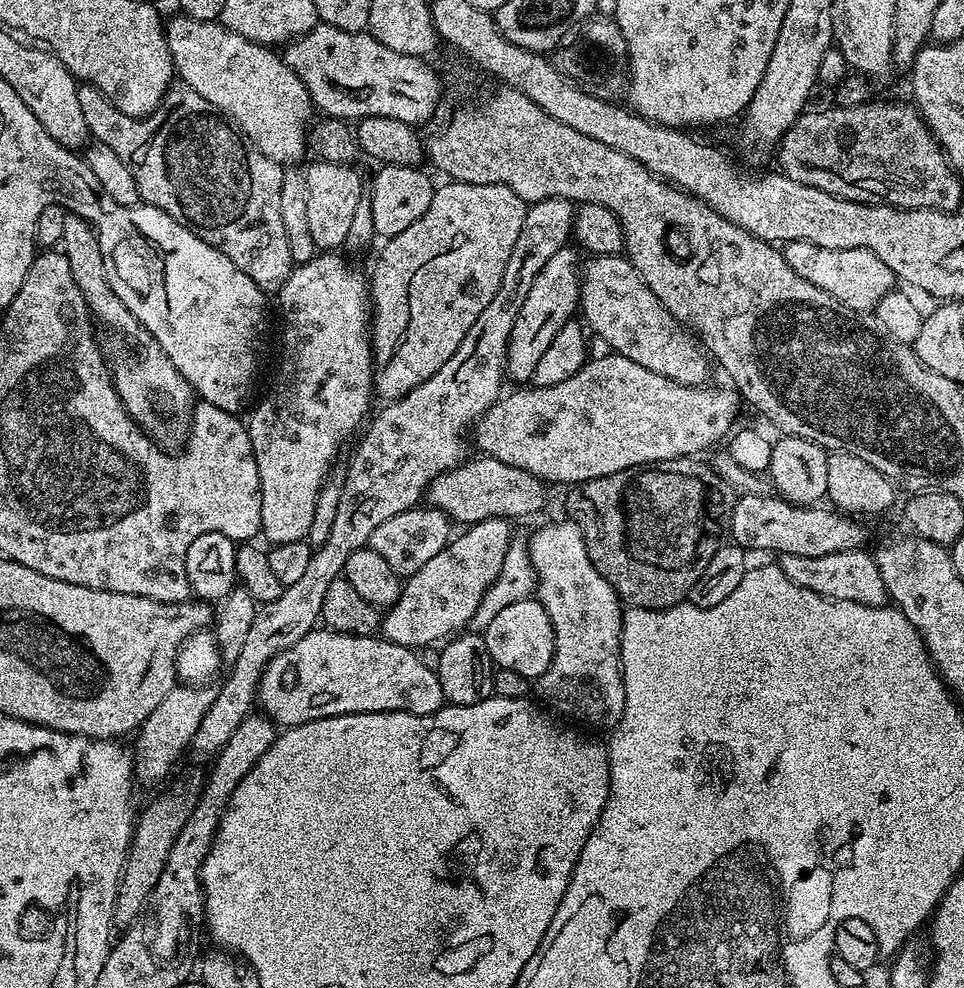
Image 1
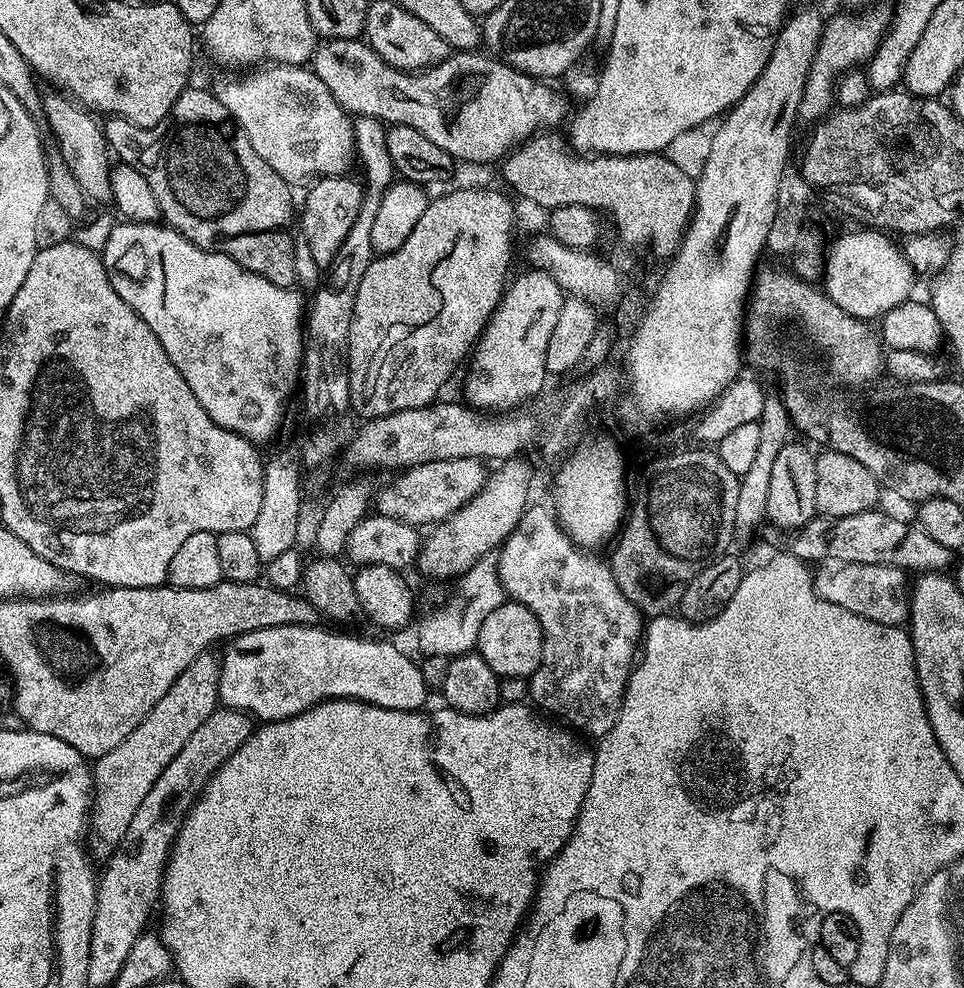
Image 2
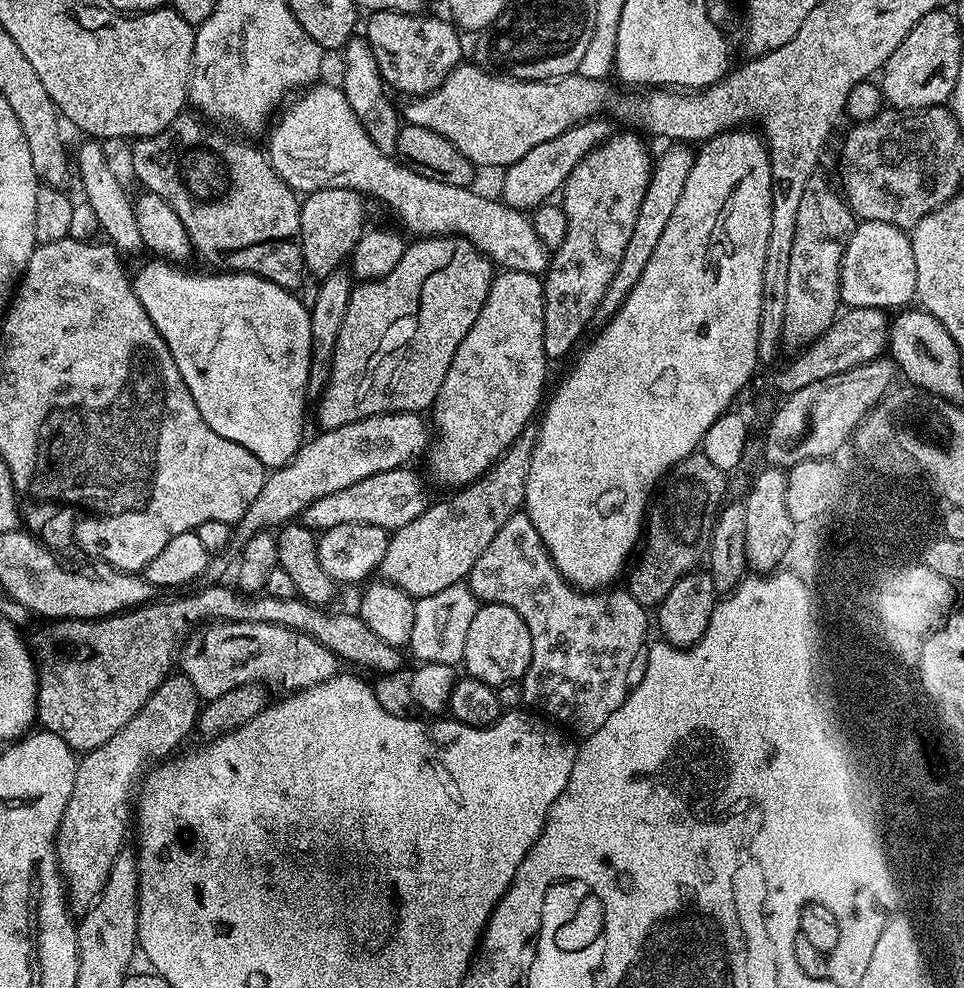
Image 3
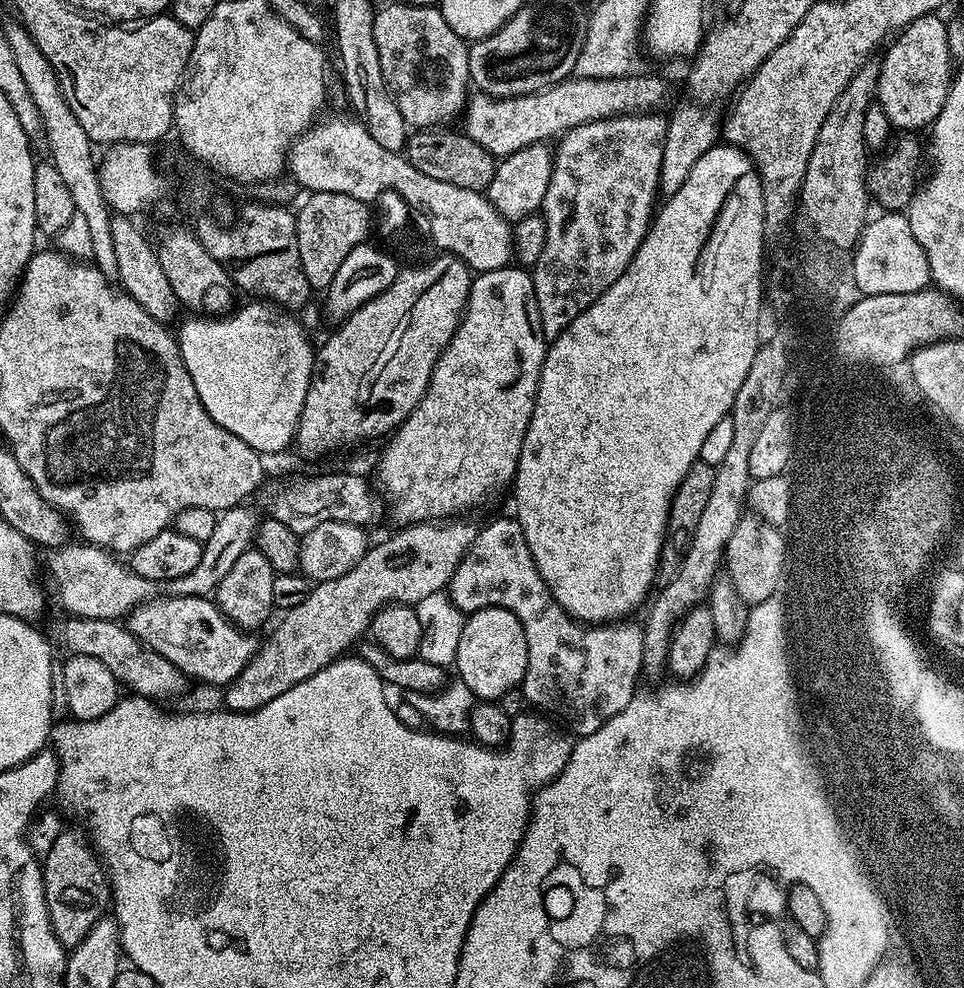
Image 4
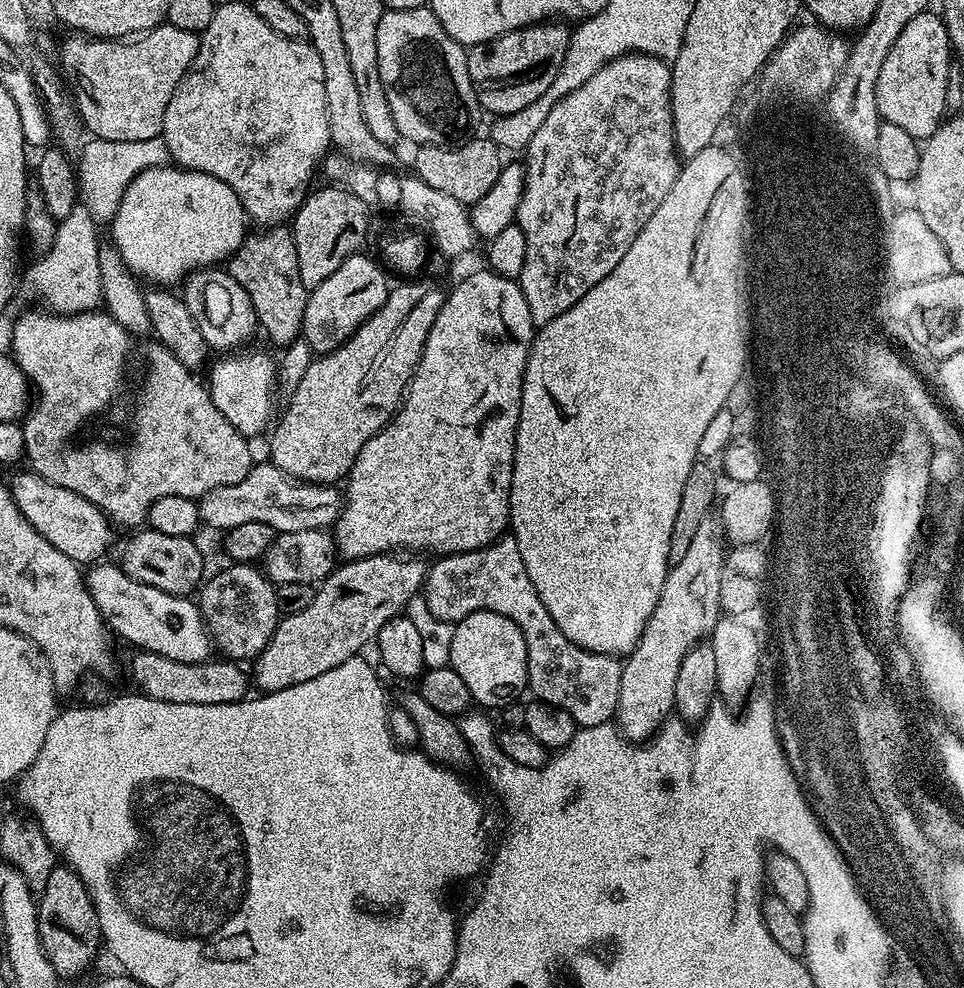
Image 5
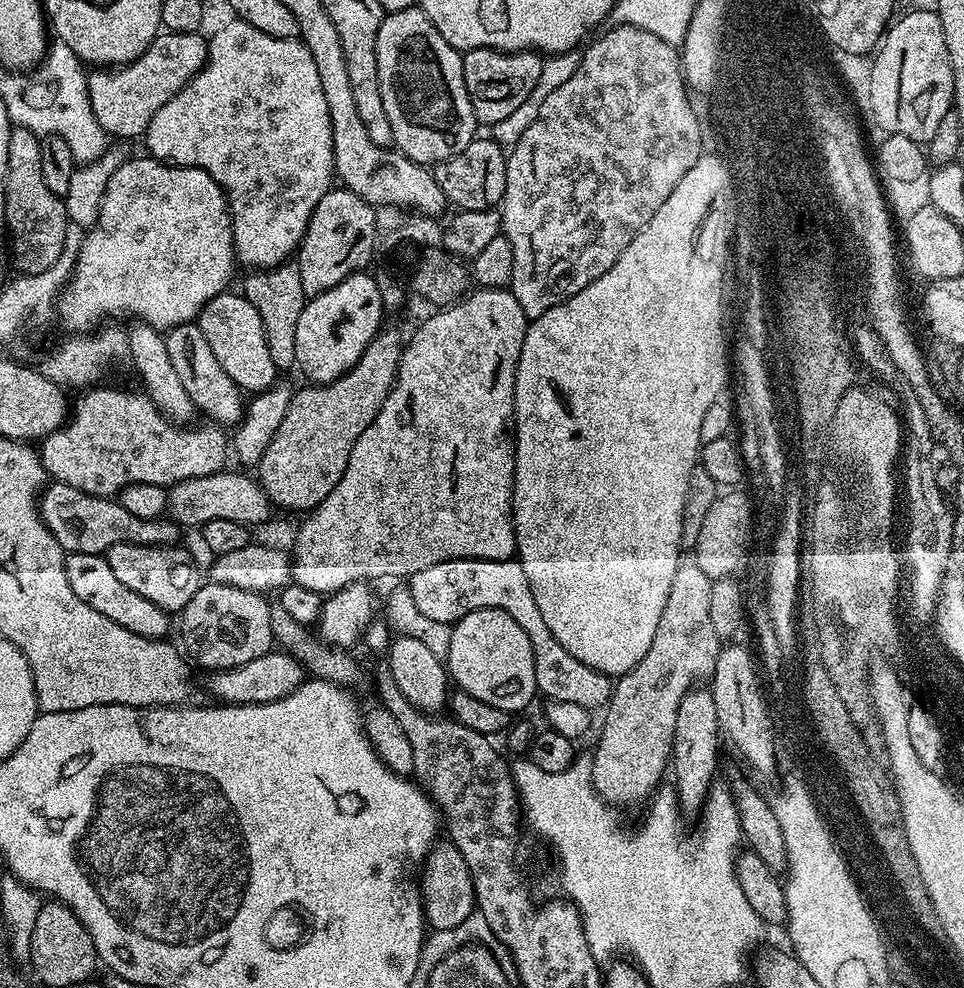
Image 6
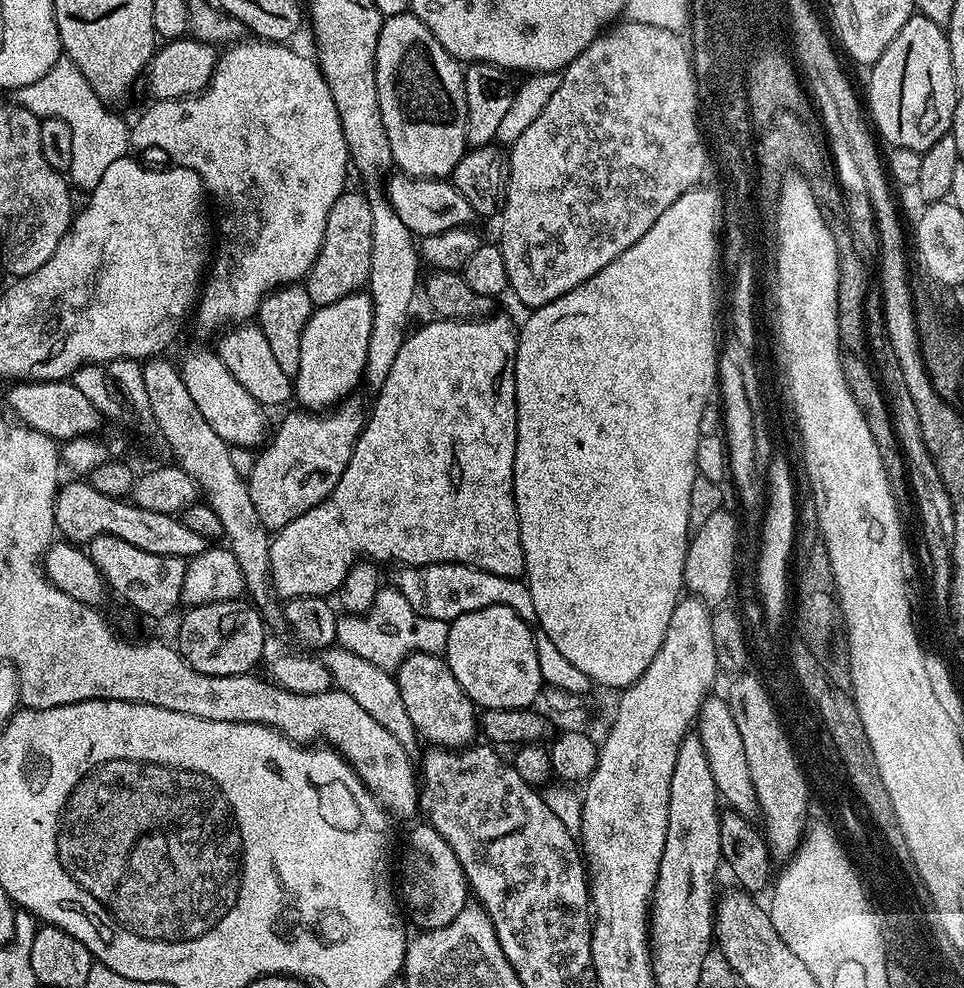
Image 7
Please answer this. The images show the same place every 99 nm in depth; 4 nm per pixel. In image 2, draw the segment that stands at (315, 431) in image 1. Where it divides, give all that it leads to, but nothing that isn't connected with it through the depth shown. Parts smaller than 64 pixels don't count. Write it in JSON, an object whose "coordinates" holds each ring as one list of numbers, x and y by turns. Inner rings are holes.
{"coordinates":[[280,452,277,456,267,457,264,466,262,510,258,510,258,518,254,518,254,526,250,529,250,535,261,562,278,558,278,554,297,547,298,544,296,535,300,532,300,472,302,473,302,464,293,453,292,456,288,452]]}

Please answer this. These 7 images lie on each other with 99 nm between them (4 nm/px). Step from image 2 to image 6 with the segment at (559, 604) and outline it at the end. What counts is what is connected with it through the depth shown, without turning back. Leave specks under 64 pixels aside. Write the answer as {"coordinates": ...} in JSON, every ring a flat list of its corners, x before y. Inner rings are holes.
{"coordinates":[[519,559,438,562,438,566,430,566,430,570,411,576,410,587,418,610,422,610,426,618,434,618,434,622,453,625,474,610,502,609,514,618,514,622,518,622,518,626,522,626,522,630,526,630,530,638,530,646,534,650,536,690,541,697,549,696,549,701,558,704,574,702,589,710,600,710,607,705,613,681,603,672,586,666,586,662,578,662,578,658,574,658,574,654,570,654,570,650,566,650,566,646,550,634,550,626,546,626,534,602,530,582,526,582,526,570,522,570]]}

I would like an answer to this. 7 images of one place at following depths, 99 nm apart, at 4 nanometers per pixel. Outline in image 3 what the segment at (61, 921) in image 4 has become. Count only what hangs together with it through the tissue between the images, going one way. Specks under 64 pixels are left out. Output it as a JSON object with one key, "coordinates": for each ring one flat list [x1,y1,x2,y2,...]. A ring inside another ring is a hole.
{"coordinates":[[183,673,170,674,159,684,158,690,143,704,138,712,109,742,104,743,95,750,85,753,77,763,74,789,71,790,70,801,56,832,56,860,62,879,65,883,66,900,71,911,83,914,96,903,102,894,106,880,109,878,110,868,114,858,122,851,122,844,126,830,130,828,134,801,154,763,167,759,176,746,190,733,193,733,199,719,202,701,193,682]]}

